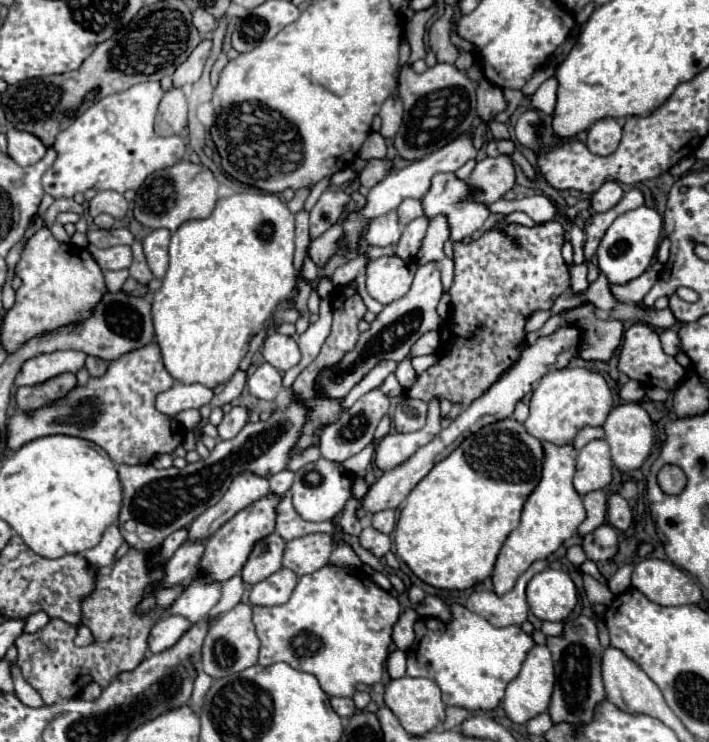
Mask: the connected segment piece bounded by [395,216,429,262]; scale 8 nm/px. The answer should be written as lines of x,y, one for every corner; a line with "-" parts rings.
425,216
409,222
409,224
405,226
405,232
403,232
401,240
397,242
395,254
397,254
399,258
403,258
405,262
415,260
415,254
417,254
421,242
423,242
423,238
425,238
425,230
427,230
428,225
429,218
425,218

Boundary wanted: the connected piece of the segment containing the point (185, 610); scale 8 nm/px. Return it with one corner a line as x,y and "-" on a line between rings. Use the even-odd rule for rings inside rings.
191,582
179,598
165,610
165,614
177,614
187,618
189,622
197,622
209,614
209,610
217,604
221,596
221,584
219,582

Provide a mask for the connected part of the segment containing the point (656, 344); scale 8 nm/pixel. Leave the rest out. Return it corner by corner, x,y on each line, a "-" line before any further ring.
633,324
625,332
621,354
619,354
619,370
625,372
629,378
641,382
643,386
659,386
663,390
675,390
681,378
685,376
685,370
675,362
675,358
667,356
661,350
659,334
647,324

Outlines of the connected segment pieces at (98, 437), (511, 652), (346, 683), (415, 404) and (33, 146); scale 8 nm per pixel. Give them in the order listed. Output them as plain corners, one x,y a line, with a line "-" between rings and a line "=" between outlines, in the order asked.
151,342
149,346
143,346
139,350
133,350
119,360
111,362
105,376
101,378
89,378
87,386
75,386
65,398
53,402
51,406
45,406
41,410
35,410
33,414
15,412
9,422
9,450
17,450
23,444
51,434
69,434
85,438
97,446
101,446
115,464
149,464
157,454
169,454
183,442
183,426
161,412
155,410
155,396
167,388
173,386
173,378
163,366
159,346
=
453,604
451,610
451,622
441,622
437,618
421,620
425,624
419,624
419,638
407,650
407,676
423,676
437,682
447,706
493,710
503,700
507,684
519,674
535,642
519,626
495,628
485,618
459,604
=
327,564
321,570
301,576
289,602
281,606
253,606
253,624
261,640
259,664
287,662
289,666
317,676
329,696
353,696
357,684
373,686
383,678
383,664
393,642
393,626
401,614
399,602
377,586
363,568
339,568
=
401,398
393,408
393,426
397,432
415,432
425,426
427,404
413,398
=
11,128
7,132
7,142
9,142
7,154
19,166
31,166
31,164
39,162
47,152
45,144
37,136
33,136
29,132
21,132
17,128

